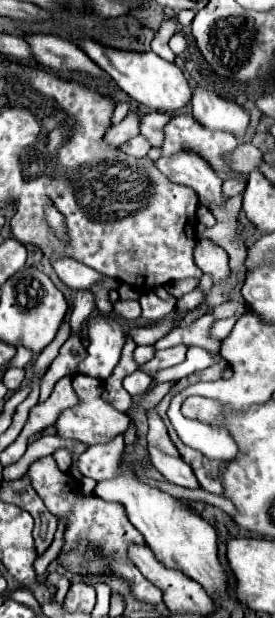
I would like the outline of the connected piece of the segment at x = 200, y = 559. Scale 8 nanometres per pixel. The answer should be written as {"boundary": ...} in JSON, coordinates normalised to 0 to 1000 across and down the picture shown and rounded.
{"boundary":[[[440,748],[440,767],[425,773],[360,780],[345,799],[375,809],[411,809],[455,819],[476,848],[520,864],[527,880],[593,916],[651,922],[680,935],[724,942],[775,971],[804,971],[825,961],[833,932],[789,900],[789,864],[709,825],[665,822],[622,799],[505,780],[462,748]]]}

